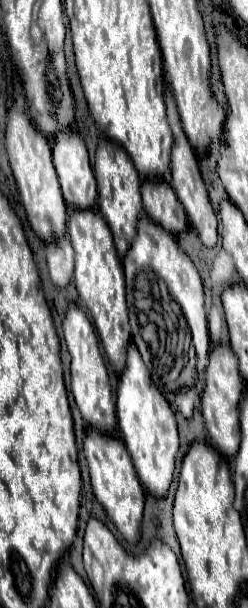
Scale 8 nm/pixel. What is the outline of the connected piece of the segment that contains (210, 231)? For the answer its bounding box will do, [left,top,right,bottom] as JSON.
[165,87,217,247]

